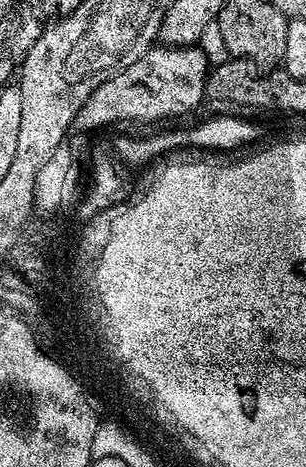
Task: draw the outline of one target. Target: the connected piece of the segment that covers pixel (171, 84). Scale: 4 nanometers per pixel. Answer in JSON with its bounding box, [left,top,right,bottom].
[76,45,208,129]

